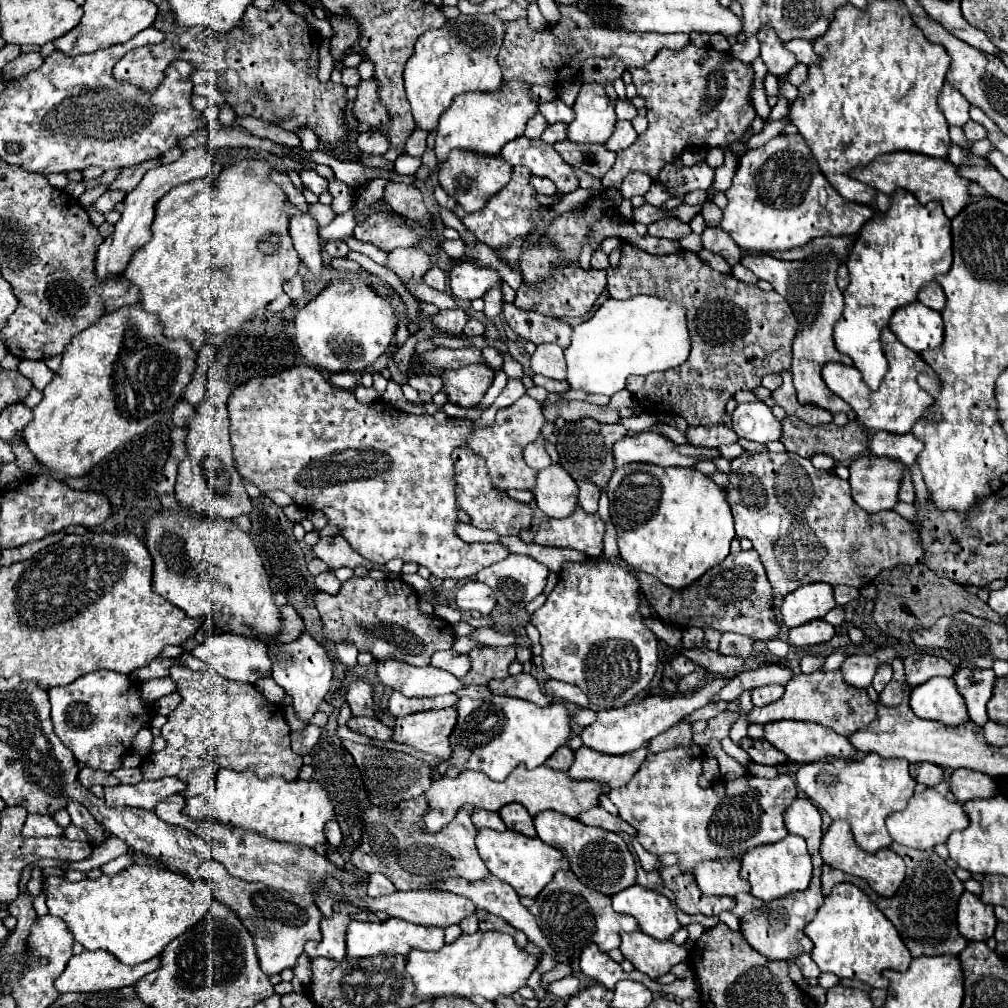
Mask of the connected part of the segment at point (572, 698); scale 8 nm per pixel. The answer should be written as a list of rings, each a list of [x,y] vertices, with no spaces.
[[[548,680],[544,690],[546,690],[548,696],[552,696],[556,700],[572,702],[572,704],[582,706],[582,708],[588,706],[588,698],[586,698],[586,694],[578,686],[572,686],[572,684],[566,684],[566,682],[558,682],[558,680]]]

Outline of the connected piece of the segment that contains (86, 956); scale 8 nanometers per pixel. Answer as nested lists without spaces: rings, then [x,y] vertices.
[[[84,950],[78,956],[72,956],[66,970],[62,972],[62,976],[54,982],[58,986],[60,992],[98,992],[98,990],[112,990],[112,988],[124,988],[130,984],[136,984],[142,976],[154,972],[160,968],[160,956],[136,964],[136,966],[126,966],[122,964],[118,958],[114,958],[112,954],[108,954],[106,950],[96,950],[96,952],[88,952]]]

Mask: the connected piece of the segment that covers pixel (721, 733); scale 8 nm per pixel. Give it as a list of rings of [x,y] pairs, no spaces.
[[[730,710],[718,714],[716,718],[708,720],[708,728],[702,734],[694,734],[694,742],[700,744],[702,748],[706,748],[712,738],[716,738],[716,740],[726,738],[730,732],[730,726],[736,722],[736,718],[738,718],[738,712],[730,712]]]

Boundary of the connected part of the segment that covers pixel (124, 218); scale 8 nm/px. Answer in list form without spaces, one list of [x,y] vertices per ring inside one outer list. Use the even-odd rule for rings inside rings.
[[[198,146],[196,150],[188,150],[184,152],[176,162],[172,164],[164,164],[164,166],[156,166],[152,170],[146,172],[146,176],[142,178],[142,182],[126,194],[126,200],[124,200],[124,212],[120,216],[120,220],[114,224],[116,230],[98,246],[98,256],[96,256],[96,276],[100,280],[104,280],[106,276],[110,274],[120,274],[124,272],[124,268],[128,266],[134,250],[138,246],[144,246],[144,242],[150,240],[150,224],[154,220],[154,208],[156,208],[156,202],[166,194],[170,192],[172,188],[176,188],[178,184],[188,184],[196,178],[202,178],[206,176],[206,172],[210,170],[210,164],[212,164],[214,156],[208,152],[206,146]]]

